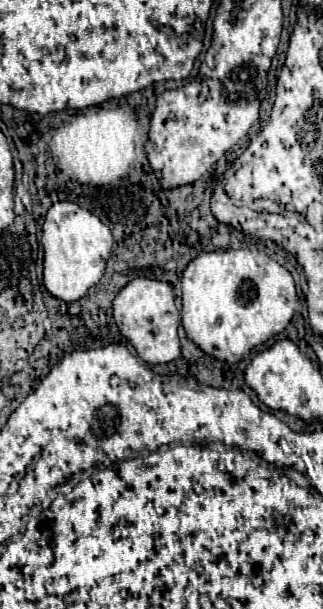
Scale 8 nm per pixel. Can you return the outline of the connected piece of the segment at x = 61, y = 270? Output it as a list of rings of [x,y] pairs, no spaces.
[[[59,201],[47,211],[41,245],[45,249],[45,289],[53,297],[71,303],[81,299],[89,291],[89,287],[93,287],[101,279],[105,261],[111,255],[113,235],[97,215],[81,209],[71,201]]]

